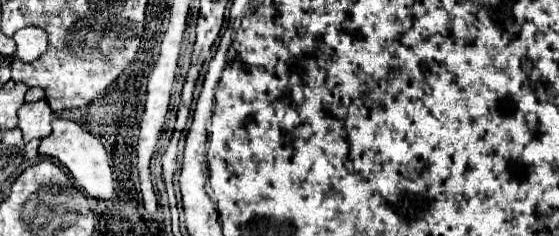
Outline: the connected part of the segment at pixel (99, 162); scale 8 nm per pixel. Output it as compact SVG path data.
M52 120L52 134L40 142L40 154L48 158L60 160L68 168L68 172L74 176L76 184L88 194L97 200L112 200L116 196L118 189L116 181L113 179L110 156L102 140L94 134L90 134L86 128L72 120Z

